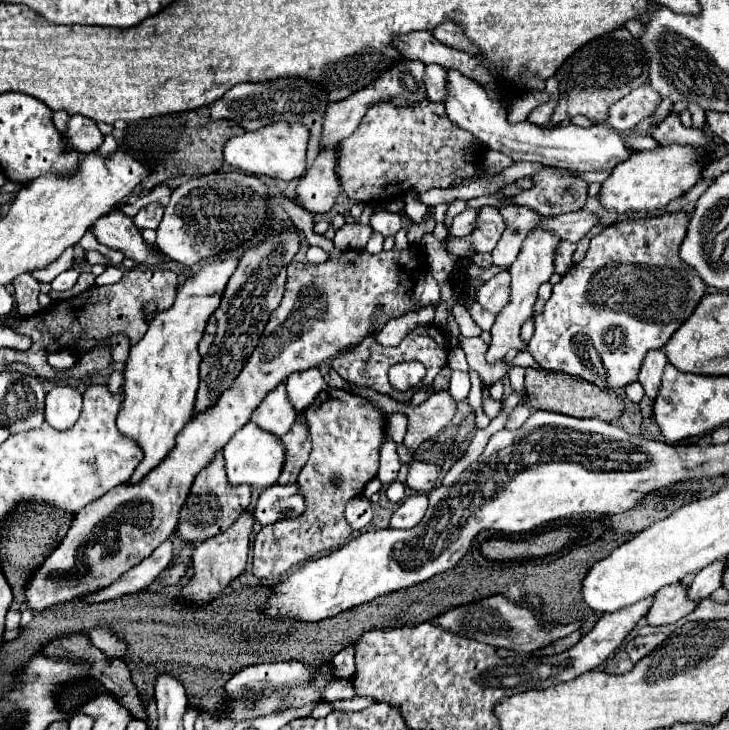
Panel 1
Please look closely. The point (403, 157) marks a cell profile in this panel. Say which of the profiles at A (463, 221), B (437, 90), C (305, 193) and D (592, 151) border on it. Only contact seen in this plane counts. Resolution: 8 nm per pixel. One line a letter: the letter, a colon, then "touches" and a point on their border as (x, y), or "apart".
A: apart
B: touches (434, 101)
C: touches (337, 169)
D: touches (462, 127)

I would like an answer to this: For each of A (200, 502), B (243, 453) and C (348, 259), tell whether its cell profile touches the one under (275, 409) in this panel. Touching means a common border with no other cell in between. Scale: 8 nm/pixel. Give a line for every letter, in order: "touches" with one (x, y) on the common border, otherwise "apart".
A: apart
B: touches (264, 429)
C: touches (263, 398)

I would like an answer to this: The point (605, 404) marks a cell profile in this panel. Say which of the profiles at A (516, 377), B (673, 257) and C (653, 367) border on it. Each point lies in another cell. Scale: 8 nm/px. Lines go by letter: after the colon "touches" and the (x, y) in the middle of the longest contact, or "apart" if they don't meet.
A: touches (523, 382)
B: touches (579, 378)
C: apart

